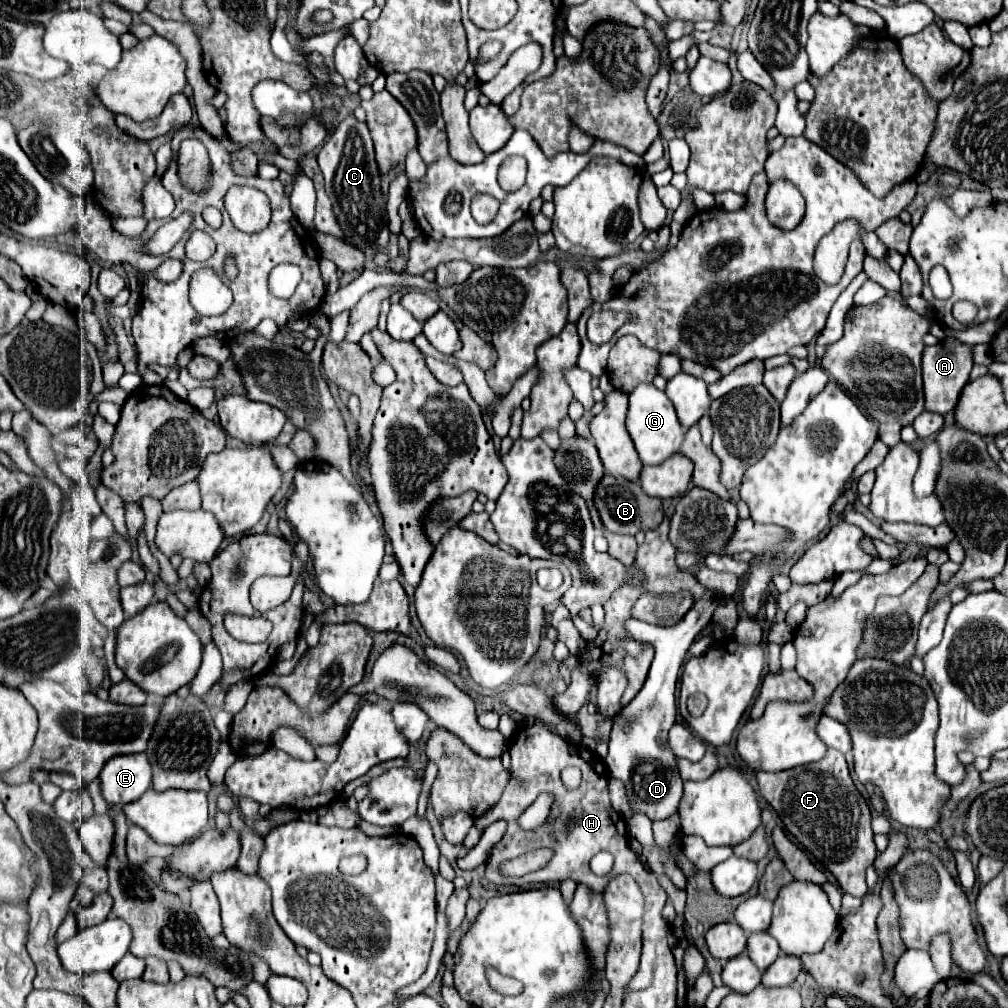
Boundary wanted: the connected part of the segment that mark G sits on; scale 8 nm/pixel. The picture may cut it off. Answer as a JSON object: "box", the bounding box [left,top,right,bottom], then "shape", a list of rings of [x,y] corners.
{"box":[626,384,686,464],"shape":[[[640,384],[632,390],[632,394],[628,394],[628,400],[630,402],[628,402],[626,428],[638,450],[640,460],[644,464],[662,464],[668,456],[680,452],[686,430],[682,428],[670,398],[662,390],[658,390],[654,384]]]}

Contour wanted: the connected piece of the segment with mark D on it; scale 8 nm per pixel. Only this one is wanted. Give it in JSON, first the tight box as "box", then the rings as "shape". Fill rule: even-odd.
{"box":[606,590,724,820],"shape":[[[708,590],[694,602],[690,612],[674,626],[652,626],[640,620],[628,620],[628,632],[654,646],[656,656],[650,666],[644,688],[638,696],[612,718],[612,732],[608,742],[606,768],[612,778],[624,782],[630,804],[636,812],[644,812],[650,820],[664,820],[678,812],[682,800],[682,778],[678,772],[678,758],[668,748],[668,730],[676,724],[676,680],[684,656],[702,628],[712,620],[714,610],[724,598],[722,590]]]}

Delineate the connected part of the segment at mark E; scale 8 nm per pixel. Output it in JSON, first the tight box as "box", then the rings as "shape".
{"box":[100,754,152,804],"shape":[[[146,754],[114,756],[100,772],[102,796],[108,804],[128,804],[138,800],[152,786],[152,768]]]}

